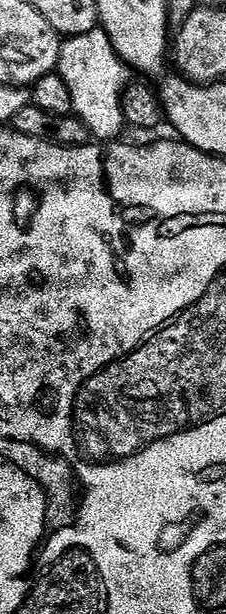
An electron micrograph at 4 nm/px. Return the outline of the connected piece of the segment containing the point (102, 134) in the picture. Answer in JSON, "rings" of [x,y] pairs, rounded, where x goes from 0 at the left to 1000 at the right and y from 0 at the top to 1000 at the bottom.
{"rings":[[[434,47],[292,62],[270,72],[248,121],[270,122],[310,147],[319,186],[376,199],[416,228],[500,230],[531,221],[518,218],[535,212],[558,212],[535,161],[553,156],[553,143],[580,134],[580,116],[509,86],[465,50]]]}

